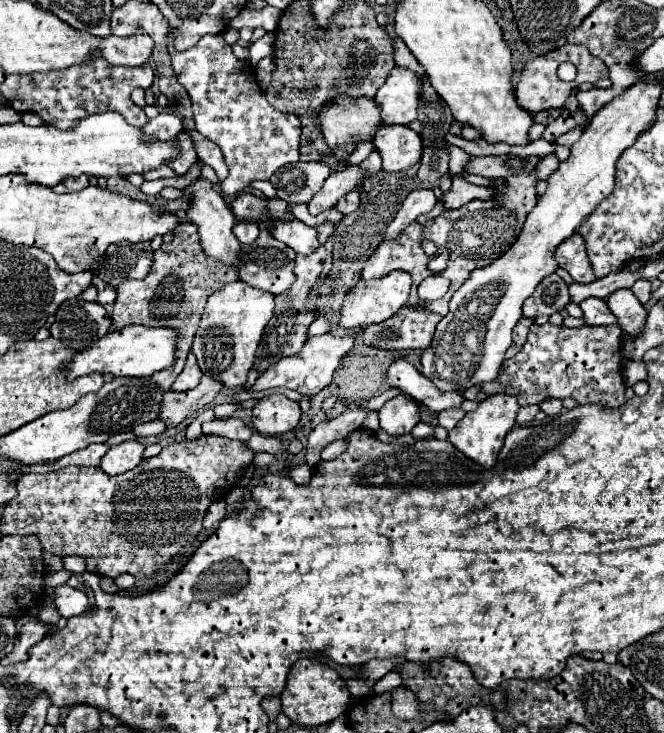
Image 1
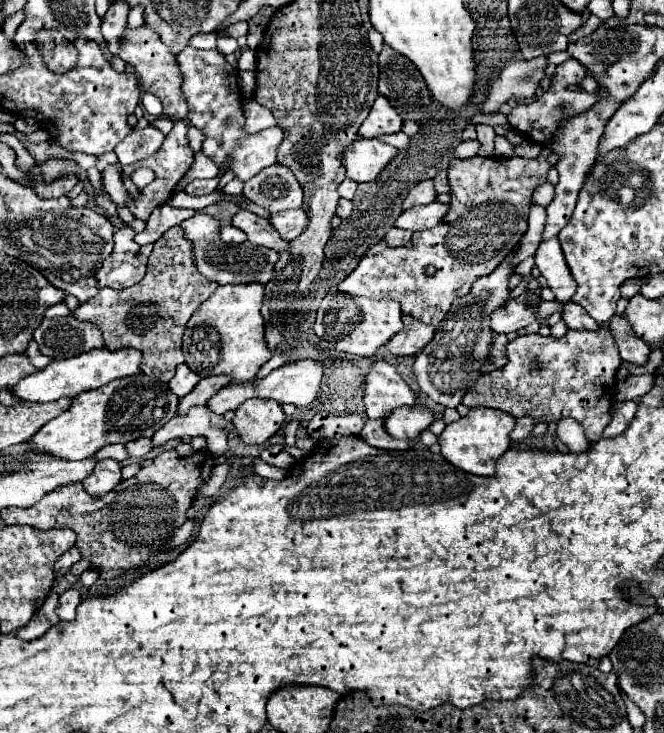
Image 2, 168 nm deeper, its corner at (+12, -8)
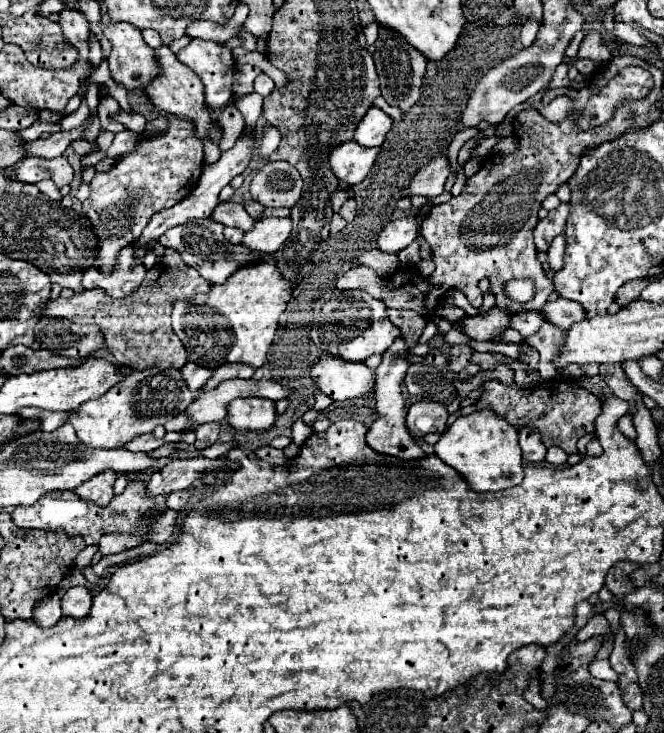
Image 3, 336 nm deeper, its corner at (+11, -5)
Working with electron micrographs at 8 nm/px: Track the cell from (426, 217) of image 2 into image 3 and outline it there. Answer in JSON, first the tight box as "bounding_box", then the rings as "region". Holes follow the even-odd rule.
{"bounding_box":[375,216,417,254],"region":[[[417,216],[391,220],[379,234],[375,248],[387,254],[399,254],[417,238]]]}

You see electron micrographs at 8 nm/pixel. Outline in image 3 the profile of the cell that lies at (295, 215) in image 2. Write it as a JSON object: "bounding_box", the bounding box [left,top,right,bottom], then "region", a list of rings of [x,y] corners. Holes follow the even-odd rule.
{"bounding_box":[241,218,291,252],"region":[[[263,218],[255,222],[255,226],[245,232],[241,244],[249,250],[261,252],[277,252],[279,246],[289,238],[291,220],[289,218]]]}

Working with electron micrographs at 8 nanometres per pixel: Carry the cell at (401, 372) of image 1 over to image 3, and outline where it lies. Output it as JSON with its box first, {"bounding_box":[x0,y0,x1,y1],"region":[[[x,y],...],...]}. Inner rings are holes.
{"bounding_box":[311,356,375,402],"region":[[[321,356],[311,368],[311,380],[317,390],[337,402],[369,398],[375,370],[367,368],[363,362],[341,362],[333,356]]]}

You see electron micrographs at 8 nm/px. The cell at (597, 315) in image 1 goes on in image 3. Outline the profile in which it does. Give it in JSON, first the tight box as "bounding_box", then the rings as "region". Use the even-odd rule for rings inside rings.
{"bounding_box":[541,298,585,330],"region":[[[557,298],[555,302],[545,302],[541,314],[545,316],[547,322],[561,330],[567,330],[573,322],[581,322],[581,318],[585,318],[585,310],[581,304],[563,298]]]}

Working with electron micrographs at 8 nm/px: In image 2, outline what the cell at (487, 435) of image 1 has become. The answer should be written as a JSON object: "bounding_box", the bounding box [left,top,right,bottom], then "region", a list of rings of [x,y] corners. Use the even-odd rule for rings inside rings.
{"bounding_box":[438,407,514,475],"region":[[[474,407],[470,413],[456,423],[446,425],[442,435],[438,437],[440,443],[440,453],[456,467],[462,471],[474,473],[474,475],[494,475],[494,465],[496,459],[510,447],[510,437],[508,433],[512,431],[514,417],[500,411],[500,409],[490,409],[490,407]]]}

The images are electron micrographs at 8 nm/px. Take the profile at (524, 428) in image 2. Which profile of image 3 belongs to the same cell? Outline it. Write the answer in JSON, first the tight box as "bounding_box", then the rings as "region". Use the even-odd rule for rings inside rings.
{"bounding_box":[519,428,547,462],"region":[[[525,428],[519,432],[519,446],[523,452],[523,460],[541,462],[541,460],[545,460],[547,448],[541,446],[541,442],[537,442],[537,434],[529,434],[529,430],[531,428]]]}

